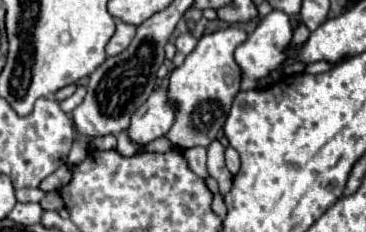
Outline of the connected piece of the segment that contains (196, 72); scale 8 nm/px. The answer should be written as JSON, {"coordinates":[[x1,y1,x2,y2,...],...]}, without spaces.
{"coordinates":[[234,25,218,29,214,33,206,33,198,41,196,49,186,57,186,61,172,71,168,93,170,101,176,103,176,119,166,135,180,149,196,145,208,147,208,143,216,139,218,131,224,127,232,99,240,91,242,81,242,71,234,61,234,49,244,43,246,37,246,31]]}

